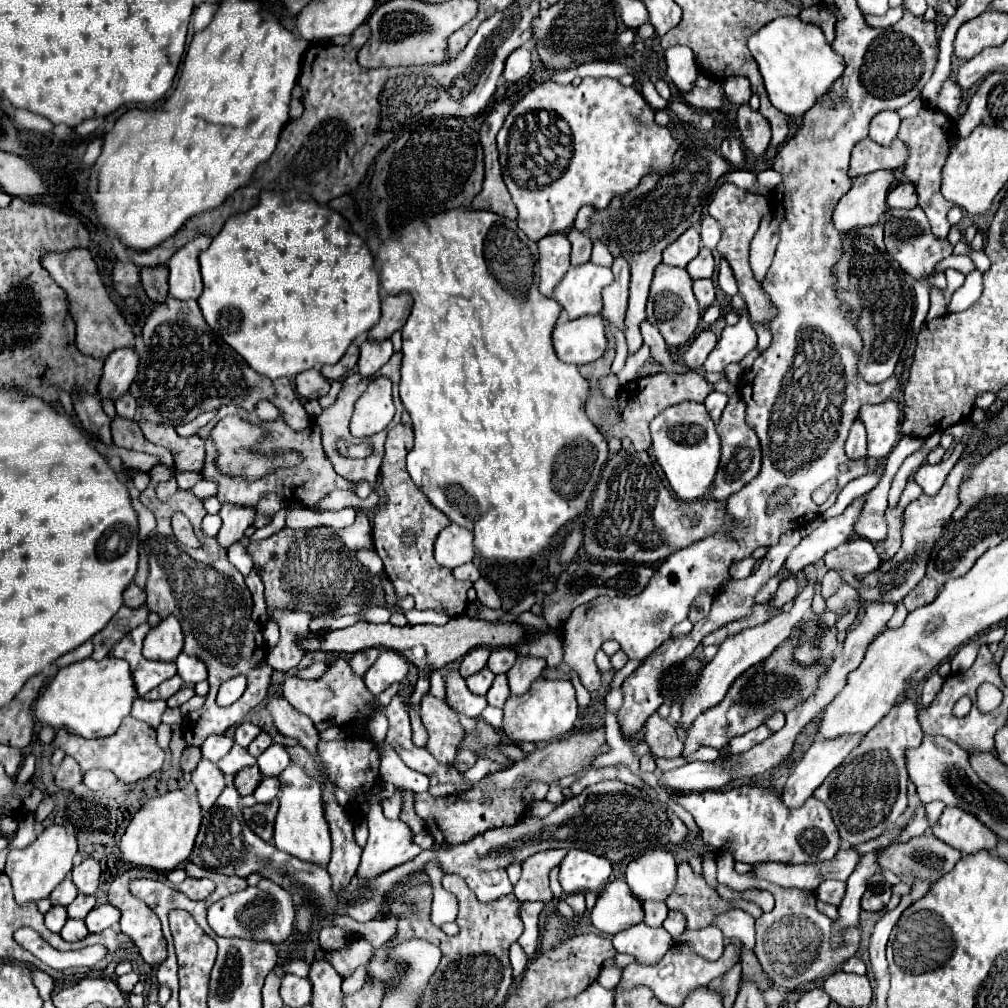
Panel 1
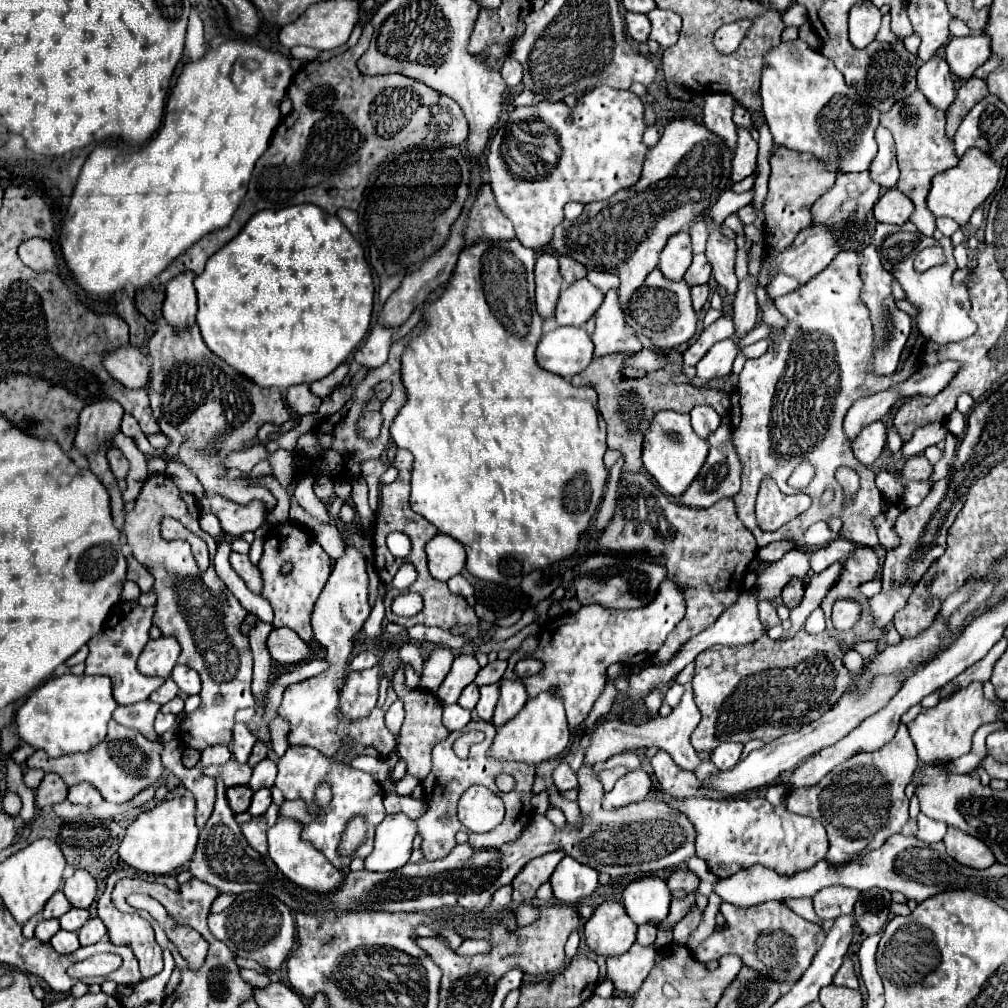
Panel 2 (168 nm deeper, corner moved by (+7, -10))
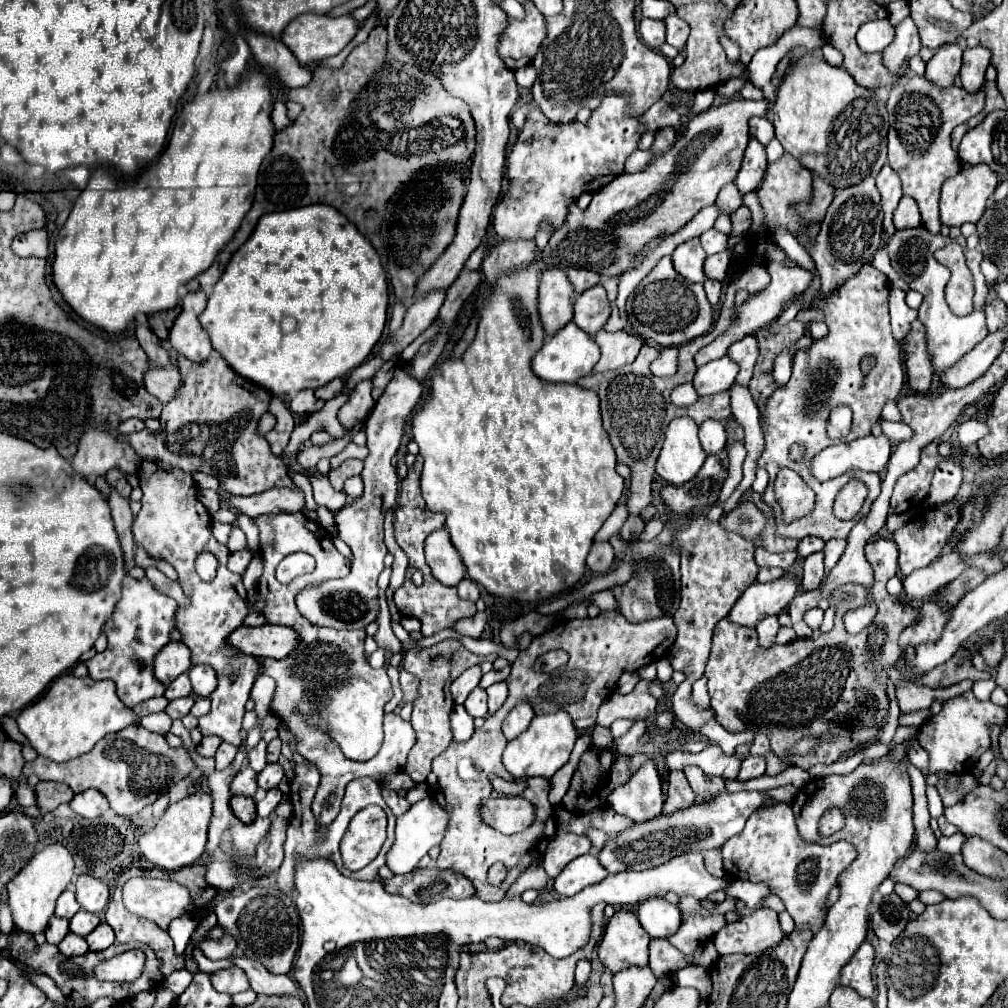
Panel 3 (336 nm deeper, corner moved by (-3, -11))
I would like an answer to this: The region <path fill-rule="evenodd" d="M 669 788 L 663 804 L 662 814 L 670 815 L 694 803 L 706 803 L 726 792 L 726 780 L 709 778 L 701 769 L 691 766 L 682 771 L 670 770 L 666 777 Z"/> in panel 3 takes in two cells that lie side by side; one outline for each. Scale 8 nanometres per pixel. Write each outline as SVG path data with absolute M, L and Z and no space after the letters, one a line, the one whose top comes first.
M696 766L684 769L684 775L696 794L696 803L706 803L720 793L726 792L726 780L722 777L709 778Z
M670 770L670 774L666 778L669 782L669 791L667 791L663 804L662 814L670 815L696 803L696 794L690 787L684 772Z

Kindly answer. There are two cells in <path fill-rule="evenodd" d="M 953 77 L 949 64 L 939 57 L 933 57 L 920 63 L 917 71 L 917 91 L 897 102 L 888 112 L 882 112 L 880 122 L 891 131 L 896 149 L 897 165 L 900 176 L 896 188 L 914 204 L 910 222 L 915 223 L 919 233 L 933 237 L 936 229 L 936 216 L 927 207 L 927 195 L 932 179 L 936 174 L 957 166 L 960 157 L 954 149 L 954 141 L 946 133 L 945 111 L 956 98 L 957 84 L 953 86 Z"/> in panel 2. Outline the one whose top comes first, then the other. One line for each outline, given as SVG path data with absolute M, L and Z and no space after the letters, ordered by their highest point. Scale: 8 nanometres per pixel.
M939 57L920 63L917 71L917 87L934 108L946 111L956 98L957 84L953 86L949 64Z
M917 91L897 102L888 112L882 112L880 122L891 131L896 149L897 165L900 176L896 188L914 204L910 222L915 223L919 233L933 237L936 229L936 216L927 207L927 195L930 192L932 179L936 174L957 166L960 157L954 149L954 141L946 133L945 111L931 106L924 94Z

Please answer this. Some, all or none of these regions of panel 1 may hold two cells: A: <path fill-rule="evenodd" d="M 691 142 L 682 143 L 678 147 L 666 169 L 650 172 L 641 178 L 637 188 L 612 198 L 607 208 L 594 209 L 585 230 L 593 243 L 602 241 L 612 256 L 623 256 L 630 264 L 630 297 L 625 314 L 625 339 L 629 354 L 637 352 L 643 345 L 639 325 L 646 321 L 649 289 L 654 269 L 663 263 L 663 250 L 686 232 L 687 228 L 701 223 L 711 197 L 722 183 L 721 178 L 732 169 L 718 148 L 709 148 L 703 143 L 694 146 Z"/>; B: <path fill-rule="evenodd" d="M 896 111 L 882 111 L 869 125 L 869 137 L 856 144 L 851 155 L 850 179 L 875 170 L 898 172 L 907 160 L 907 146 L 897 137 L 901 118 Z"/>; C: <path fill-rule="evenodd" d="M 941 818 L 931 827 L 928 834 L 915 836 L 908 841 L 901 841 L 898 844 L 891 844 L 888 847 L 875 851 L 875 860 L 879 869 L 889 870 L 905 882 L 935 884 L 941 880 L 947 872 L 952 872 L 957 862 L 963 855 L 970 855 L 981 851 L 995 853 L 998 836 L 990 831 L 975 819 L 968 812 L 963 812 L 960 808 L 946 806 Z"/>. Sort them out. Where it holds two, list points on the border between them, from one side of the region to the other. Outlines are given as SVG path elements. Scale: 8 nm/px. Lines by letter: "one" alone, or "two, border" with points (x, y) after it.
A: one
B: two, border (869, 136), (881, 146), (888, 146), (896, 136)
C: two, border (930, 832), (955, 847), (962, 855)

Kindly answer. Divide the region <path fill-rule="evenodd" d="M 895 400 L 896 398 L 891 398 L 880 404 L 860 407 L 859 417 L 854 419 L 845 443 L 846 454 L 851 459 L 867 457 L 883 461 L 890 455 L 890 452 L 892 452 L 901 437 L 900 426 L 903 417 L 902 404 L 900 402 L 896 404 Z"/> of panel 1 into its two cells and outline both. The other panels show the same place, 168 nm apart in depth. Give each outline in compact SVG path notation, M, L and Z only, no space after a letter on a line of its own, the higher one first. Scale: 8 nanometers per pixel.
M895 400L860 407L859 417L867 432L867 458L887 459L901 437L902 404L896 404Z
M856 417L850 427L845 451L851 459L867 457L867 432L861 417Z

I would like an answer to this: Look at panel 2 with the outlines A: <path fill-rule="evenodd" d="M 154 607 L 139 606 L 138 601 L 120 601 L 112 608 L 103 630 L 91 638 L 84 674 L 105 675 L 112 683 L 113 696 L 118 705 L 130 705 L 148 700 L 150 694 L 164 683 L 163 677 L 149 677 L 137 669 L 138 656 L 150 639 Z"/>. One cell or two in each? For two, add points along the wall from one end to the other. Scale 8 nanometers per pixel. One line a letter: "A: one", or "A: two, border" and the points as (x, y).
A: one

